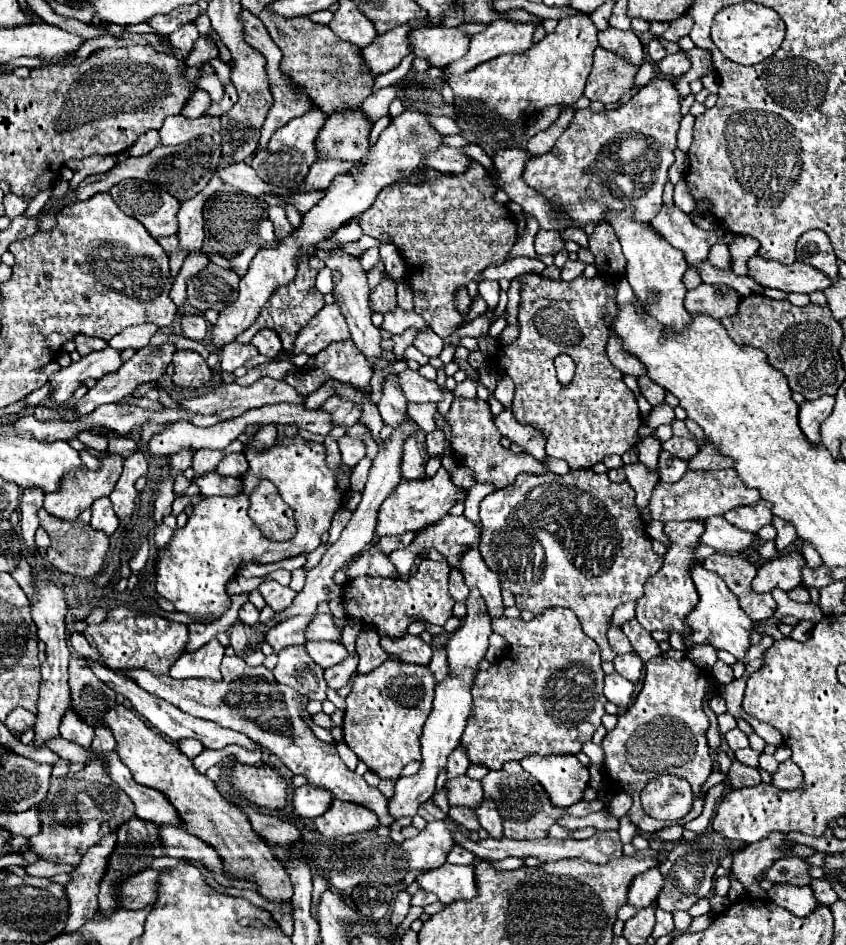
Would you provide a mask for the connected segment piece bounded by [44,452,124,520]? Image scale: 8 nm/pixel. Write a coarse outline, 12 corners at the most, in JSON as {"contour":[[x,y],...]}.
{"contour":[[102,454],[98,470],[72,470],[44,510],[76,520],[112,494],[122,456]]}

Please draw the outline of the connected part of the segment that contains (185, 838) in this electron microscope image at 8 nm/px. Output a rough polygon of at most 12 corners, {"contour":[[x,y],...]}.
{"contour":[[160,826],[166,856],[200,860],[214,872],[222,862],[206,842],[178,826]]}

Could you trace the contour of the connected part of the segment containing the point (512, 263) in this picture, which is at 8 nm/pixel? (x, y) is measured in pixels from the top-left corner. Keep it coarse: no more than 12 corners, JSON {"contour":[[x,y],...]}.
{"contour":[[512,258],[484,270],[484,280],[514,280],[540,274],[546,264],[538,258]]}

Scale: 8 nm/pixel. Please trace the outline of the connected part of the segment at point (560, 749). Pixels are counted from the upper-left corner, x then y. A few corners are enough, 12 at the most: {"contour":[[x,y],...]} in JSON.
{"contour":[[576,614],[493,618],[512,660],[474,678],[462,734],[488,770],[578,754],[606,704]]}

